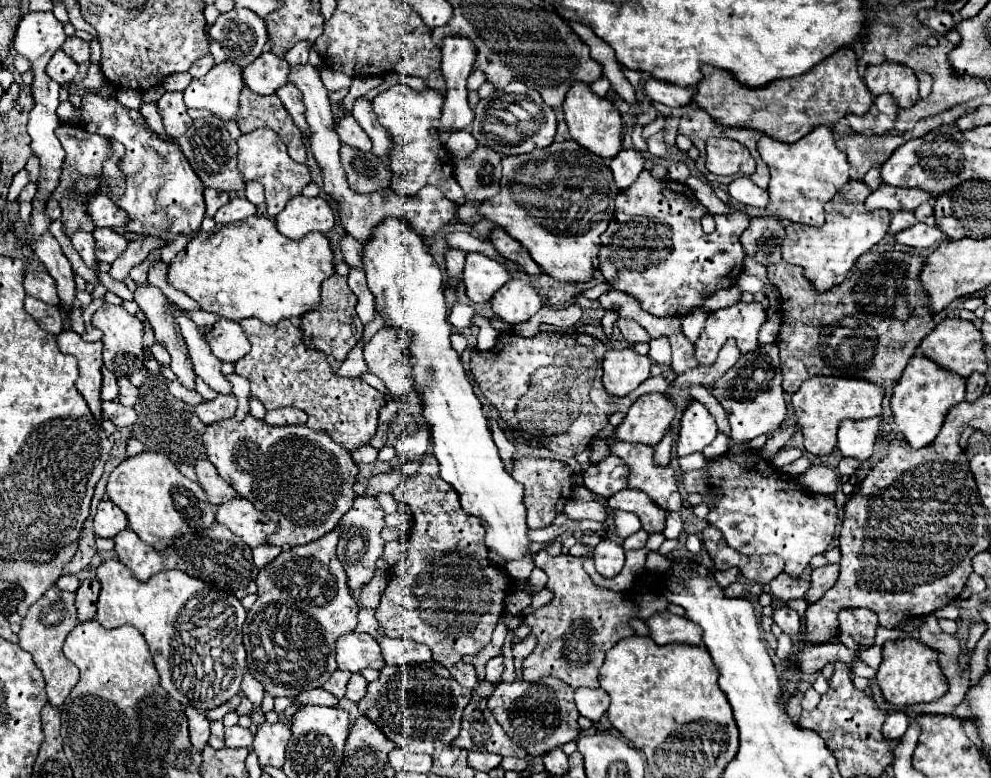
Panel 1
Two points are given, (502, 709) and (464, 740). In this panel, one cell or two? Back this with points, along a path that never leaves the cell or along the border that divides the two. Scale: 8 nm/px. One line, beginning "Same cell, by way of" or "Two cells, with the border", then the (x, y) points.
Two cells, with the border (489, 695), (489, 711), (491, 711), (497, 723), (501, 725), (503, 731), (509, 736), (509, 739), (524, 751)

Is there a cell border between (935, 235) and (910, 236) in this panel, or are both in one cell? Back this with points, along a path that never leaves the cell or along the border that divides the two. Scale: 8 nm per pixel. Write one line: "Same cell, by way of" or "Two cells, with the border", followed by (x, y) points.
Same cell, by way of (920, 240)

